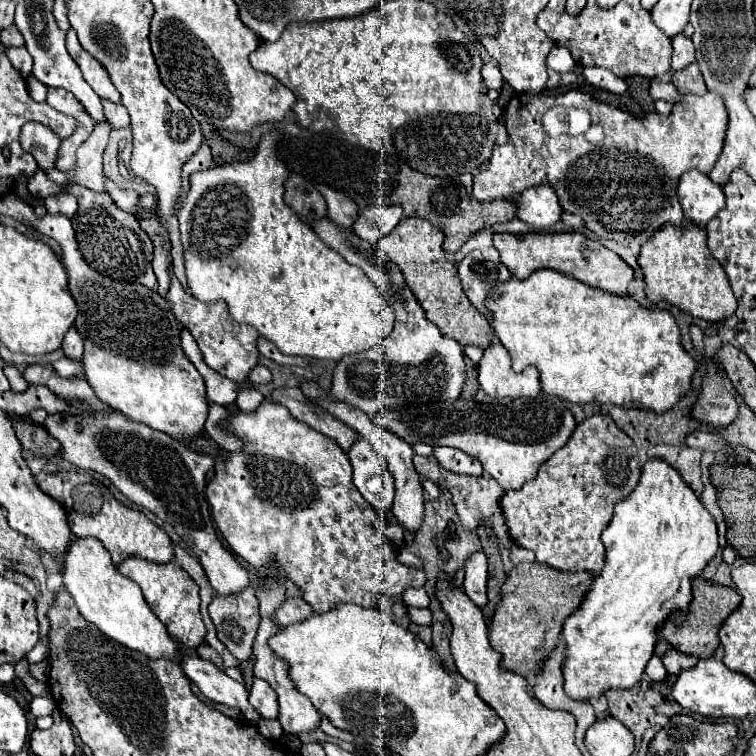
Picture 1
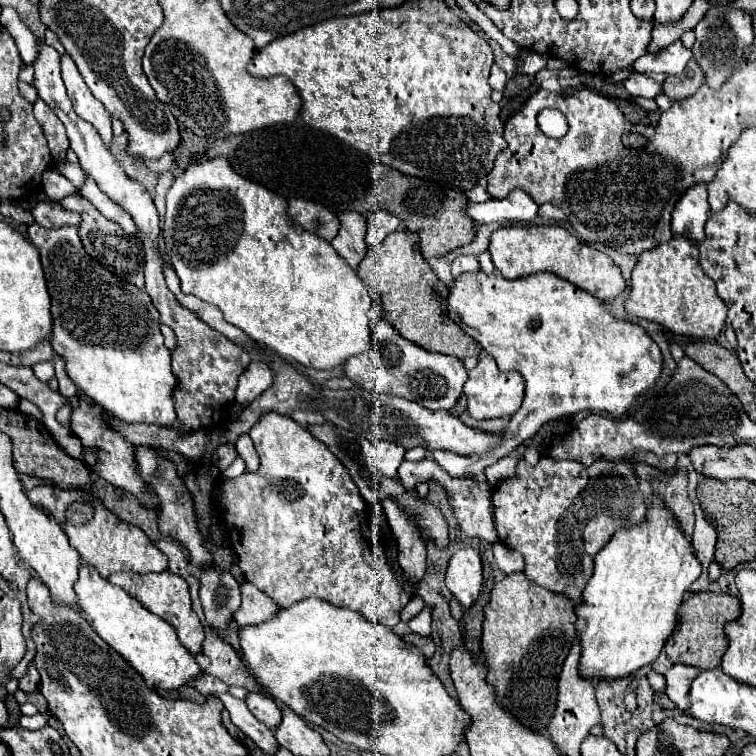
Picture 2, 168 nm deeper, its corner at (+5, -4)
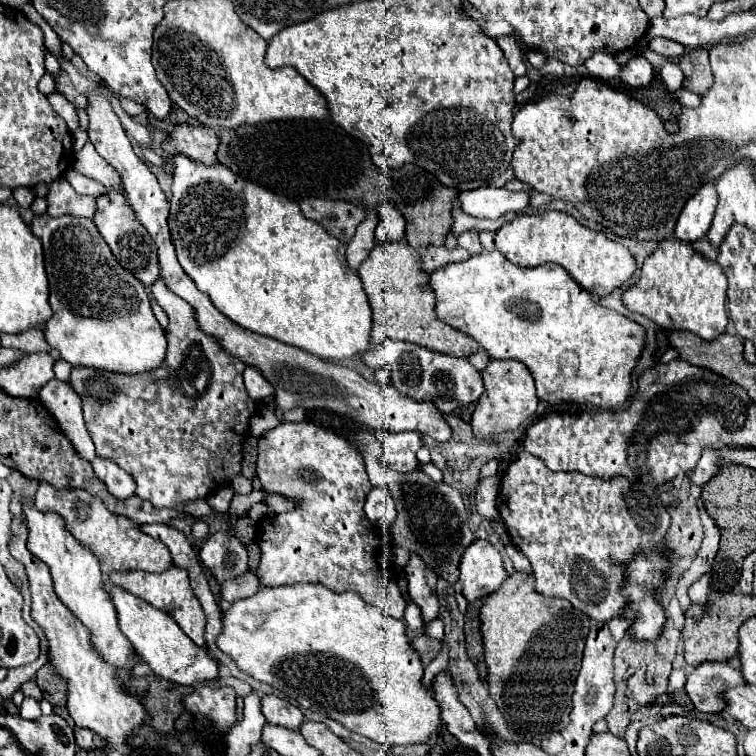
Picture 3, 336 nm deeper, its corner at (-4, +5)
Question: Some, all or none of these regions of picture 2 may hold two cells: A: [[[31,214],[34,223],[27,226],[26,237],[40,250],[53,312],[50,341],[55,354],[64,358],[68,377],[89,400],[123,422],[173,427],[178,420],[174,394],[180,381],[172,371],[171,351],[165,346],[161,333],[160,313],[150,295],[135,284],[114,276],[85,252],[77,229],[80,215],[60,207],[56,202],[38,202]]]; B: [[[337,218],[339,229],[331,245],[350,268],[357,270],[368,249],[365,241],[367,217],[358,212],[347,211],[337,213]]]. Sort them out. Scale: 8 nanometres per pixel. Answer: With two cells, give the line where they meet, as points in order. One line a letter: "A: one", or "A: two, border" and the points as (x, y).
A: two, border (34, 221), (49, 228), (66, 224), (76, 227)
B: one

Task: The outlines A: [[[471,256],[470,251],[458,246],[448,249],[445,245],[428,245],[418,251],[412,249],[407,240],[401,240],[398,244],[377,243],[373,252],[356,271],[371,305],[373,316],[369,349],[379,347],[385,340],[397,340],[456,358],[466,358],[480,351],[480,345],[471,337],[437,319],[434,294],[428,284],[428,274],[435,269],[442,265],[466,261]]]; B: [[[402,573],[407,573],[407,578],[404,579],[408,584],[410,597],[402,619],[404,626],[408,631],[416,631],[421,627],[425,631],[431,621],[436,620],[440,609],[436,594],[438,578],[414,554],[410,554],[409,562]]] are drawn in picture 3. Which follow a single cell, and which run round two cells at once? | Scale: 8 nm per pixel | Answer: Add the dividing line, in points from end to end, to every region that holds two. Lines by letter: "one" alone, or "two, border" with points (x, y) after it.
A: two, border (420, 251), (419, 269), (422, 272), (428, 273)
B: two, border (410, 602), (420, 610), (422, 626)

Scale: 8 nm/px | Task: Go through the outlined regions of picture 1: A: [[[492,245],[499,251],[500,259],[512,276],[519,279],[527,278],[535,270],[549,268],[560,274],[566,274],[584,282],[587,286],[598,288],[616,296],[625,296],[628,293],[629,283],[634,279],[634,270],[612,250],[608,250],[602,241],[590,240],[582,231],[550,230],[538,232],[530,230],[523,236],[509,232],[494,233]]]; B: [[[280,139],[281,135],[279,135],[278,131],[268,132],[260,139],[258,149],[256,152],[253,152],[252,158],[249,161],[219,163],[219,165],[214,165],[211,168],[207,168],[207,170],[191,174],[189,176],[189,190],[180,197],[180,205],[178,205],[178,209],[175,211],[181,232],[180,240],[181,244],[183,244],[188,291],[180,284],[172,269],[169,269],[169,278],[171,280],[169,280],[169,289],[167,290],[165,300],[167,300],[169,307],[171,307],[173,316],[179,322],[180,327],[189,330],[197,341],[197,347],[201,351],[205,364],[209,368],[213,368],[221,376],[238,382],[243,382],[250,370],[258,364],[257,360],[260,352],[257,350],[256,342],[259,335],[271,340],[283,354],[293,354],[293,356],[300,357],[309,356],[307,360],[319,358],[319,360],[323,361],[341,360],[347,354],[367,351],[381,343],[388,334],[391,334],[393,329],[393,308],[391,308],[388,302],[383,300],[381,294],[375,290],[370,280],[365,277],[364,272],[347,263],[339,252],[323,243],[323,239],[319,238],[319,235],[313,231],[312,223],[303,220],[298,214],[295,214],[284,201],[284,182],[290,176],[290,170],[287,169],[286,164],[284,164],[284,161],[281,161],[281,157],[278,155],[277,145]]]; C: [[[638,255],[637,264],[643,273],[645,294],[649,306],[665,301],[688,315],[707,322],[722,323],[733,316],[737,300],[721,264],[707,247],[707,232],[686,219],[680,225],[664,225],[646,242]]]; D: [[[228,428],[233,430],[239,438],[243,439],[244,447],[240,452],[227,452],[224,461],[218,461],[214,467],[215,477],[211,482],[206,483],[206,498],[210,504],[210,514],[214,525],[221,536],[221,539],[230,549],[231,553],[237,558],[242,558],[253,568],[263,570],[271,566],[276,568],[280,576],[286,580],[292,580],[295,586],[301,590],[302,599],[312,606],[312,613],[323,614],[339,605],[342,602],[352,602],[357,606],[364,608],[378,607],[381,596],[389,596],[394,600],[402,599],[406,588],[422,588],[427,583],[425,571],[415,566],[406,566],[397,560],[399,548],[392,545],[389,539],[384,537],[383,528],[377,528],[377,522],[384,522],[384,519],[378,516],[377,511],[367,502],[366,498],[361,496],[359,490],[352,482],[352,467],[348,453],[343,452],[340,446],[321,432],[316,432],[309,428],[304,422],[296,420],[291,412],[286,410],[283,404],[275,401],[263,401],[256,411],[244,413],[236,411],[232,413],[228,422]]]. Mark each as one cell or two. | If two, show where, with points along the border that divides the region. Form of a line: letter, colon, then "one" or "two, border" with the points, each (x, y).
A: one
B: two, border (187, 291), (201, 301), (223, 301), (232, 317), (239, 322), (247, 323), (259, 334)
C: one
D: one

